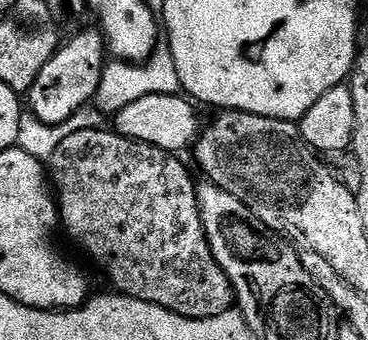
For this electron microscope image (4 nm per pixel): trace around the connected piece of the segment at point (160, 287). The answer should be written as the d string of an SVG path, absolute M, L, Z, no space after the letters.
M110 128L77 131L73 135L66 136L53 151L49 160L49 181L53 186L54 196L57 198L59 211L59 225L67 232L67 237L79 249L84 249L97 264L103 268L103 273L116 285L118 292L125 297L136 297L145 303L153 303L162 309L173 311L182 317L188 317L190 321L197 319L209 319L222 313L235 305L235 292L229 283L229 279L221 271L217 259L213 259L213 251L207 242L207 236L203 230L203 220L199 214L199 195L197 181L191 178L191 173L179 162L180 158L173 153L167 153L164 149L153 147L149 143L141 143L132 137L122 137L120 133Z

